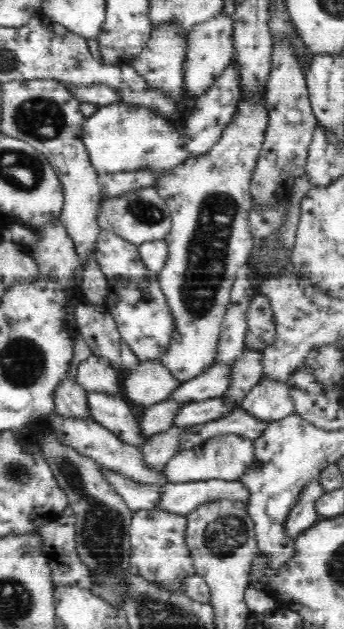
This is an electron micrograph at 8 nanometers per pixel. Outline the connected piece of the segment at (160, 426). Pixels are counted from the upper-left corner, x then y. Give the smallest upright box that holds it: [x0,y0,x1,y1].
[139,400,184,440]

